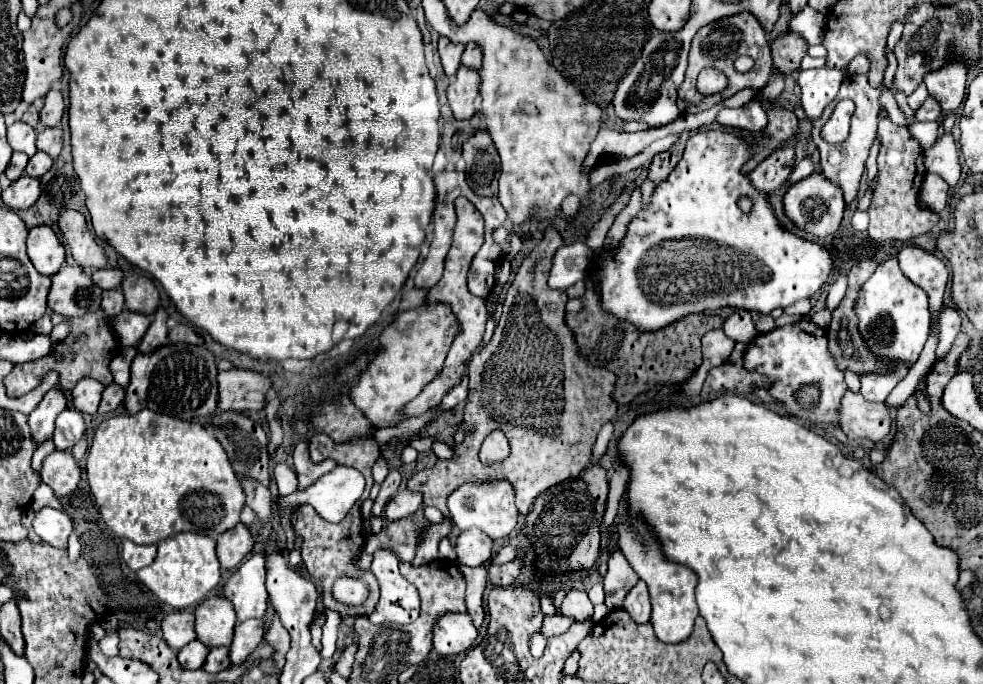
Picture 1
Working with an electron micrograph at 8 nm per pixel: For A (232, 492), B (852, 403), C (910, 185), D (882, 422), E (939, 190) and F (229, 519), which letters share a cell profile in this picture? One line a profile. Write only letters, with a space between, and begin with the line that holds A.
A F
B D
C
E

